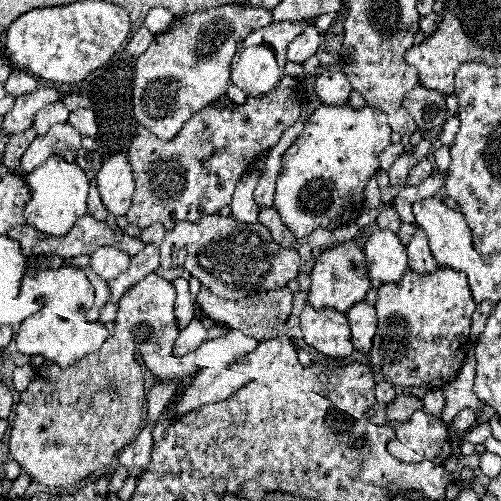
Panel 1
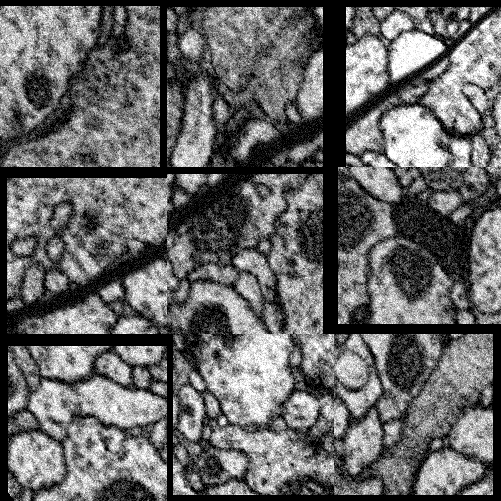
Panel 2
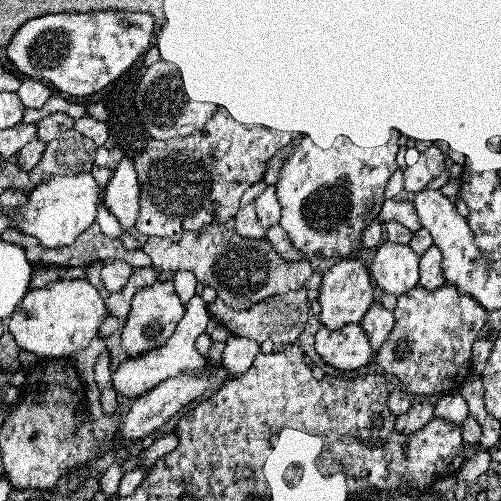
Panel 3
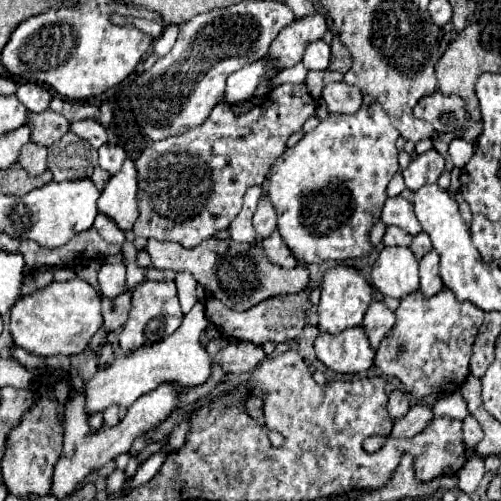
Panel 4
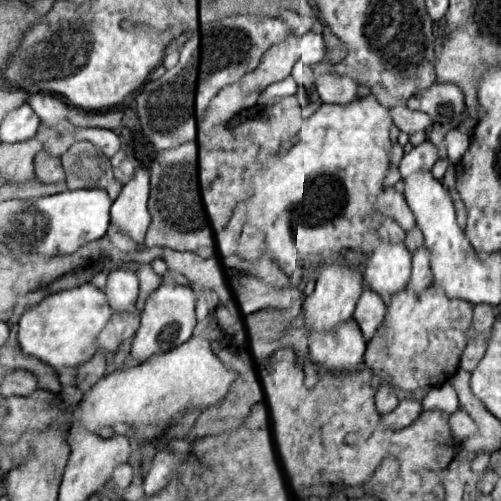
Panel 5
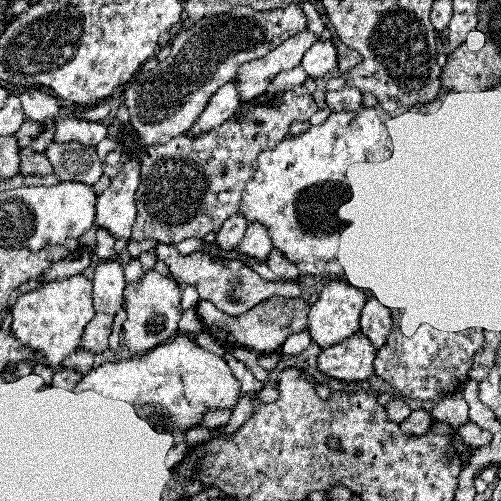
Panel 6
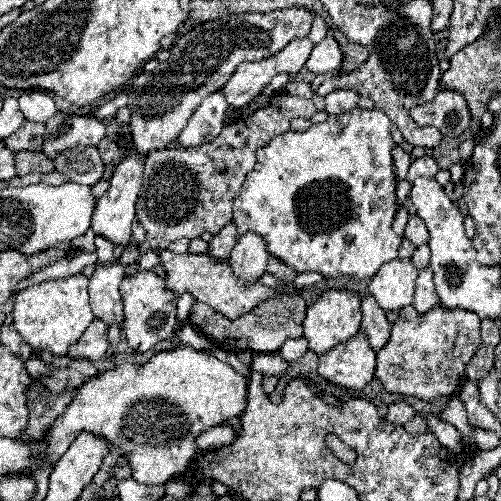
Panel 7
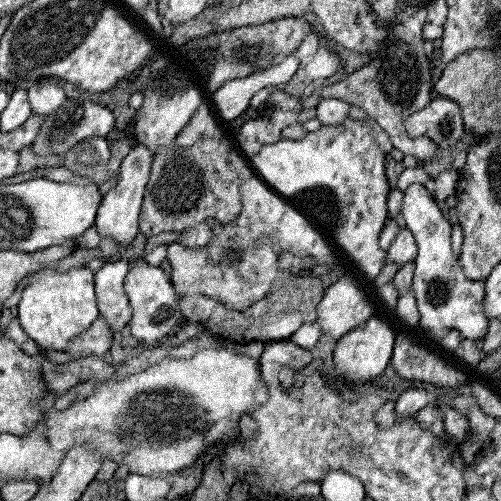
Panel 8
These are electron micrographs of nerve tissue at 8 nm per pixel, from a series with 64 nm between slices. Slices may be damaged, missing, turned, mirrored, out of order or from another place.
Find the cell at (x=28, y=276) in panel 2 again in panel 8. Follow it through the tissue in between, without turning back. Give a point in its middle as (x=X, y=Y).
(x=431, y=418)

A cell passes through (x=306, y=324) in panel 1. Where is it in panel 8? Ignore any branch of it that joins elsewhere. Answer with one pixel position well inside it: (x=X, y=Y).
(x=363, y=355)

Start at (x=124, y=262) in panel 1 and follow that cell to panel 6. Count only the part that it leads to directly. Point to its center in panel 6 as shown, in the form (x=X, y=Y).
(x=109, y=281)

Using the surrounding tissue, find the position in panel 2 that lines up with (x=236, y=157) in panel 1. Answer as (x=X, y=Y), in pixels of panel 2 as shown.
(x=294, y=300)

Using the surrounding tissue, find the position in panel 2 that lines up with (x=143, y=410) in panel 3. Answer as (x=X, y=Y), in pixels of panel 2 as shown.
(x=209, y=89)

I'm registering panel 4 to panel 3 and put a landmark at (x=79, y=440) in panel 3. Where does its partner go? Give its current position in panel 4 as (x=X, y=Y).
(x=79, y=440)

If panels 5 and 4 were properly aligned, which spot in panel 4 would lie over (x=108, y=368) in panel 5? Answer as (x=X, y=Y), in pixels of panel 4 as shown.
(x=99, y=359)

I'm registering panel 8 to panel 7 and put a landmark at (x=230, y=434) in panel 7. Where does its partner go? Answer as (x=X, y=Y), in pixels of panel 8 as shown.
(x=237, y=427)

